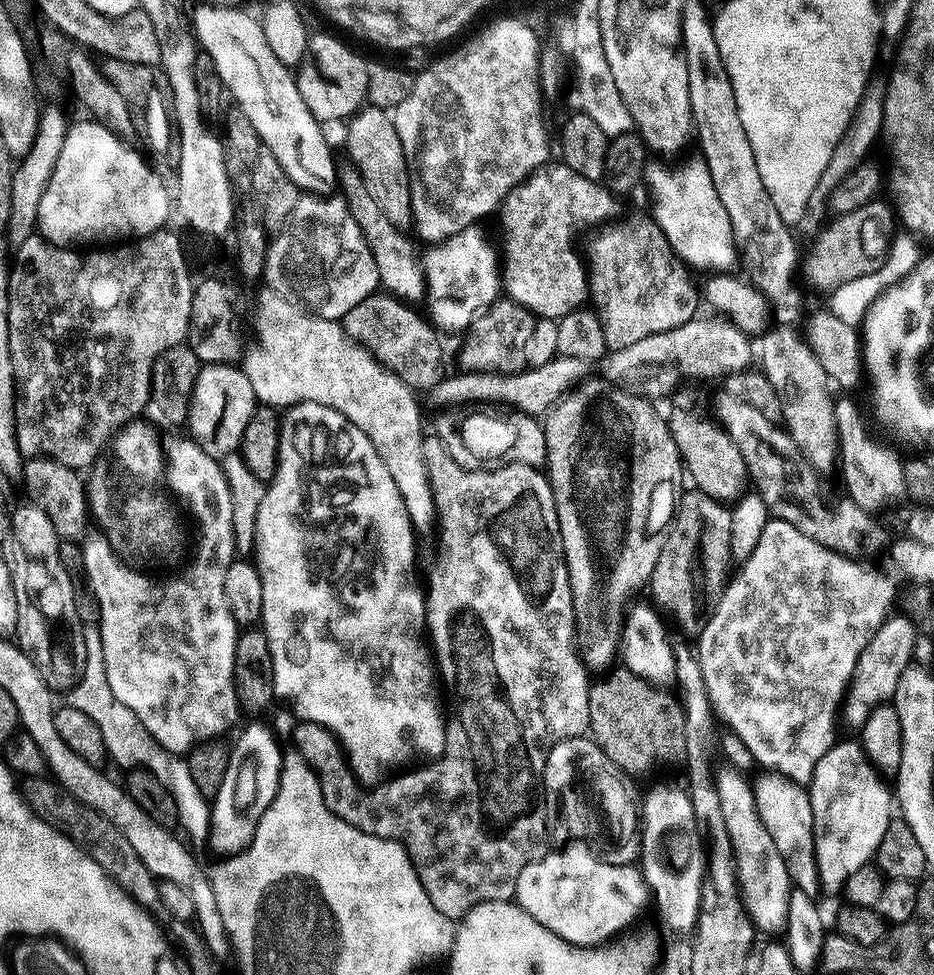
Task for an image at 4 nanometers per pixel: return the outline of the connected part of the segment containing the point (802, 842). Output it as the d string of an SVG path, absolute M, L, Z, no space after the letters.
M760 774L754 780L756 793L756 809L758 818L762 818L762 826L774 838L774 846L782 854L782 862L786 862L788 877L793 880L795 887L805 892L808 898L821 895L820 875L816 865L816 835L812 829L812 801L808 799L807 791L799 785L785 780L778 774Z

